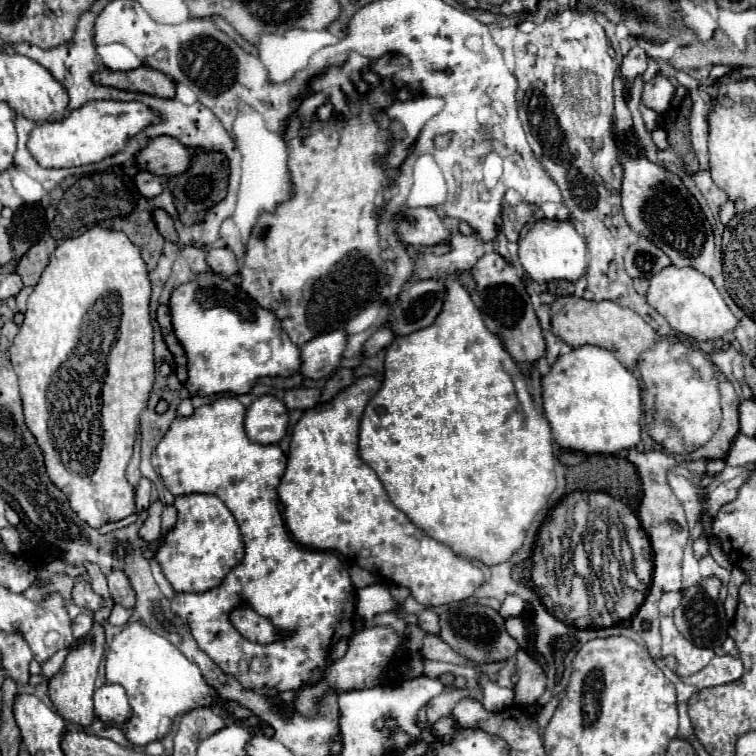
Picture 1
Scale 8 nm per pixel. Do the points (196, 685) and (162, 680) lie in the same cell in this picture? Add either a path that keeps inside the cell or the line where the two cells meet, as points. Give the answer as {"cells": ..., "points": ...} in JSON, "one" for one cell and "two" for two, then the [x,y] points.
{"cells":"one","points":[[179,683]]}

